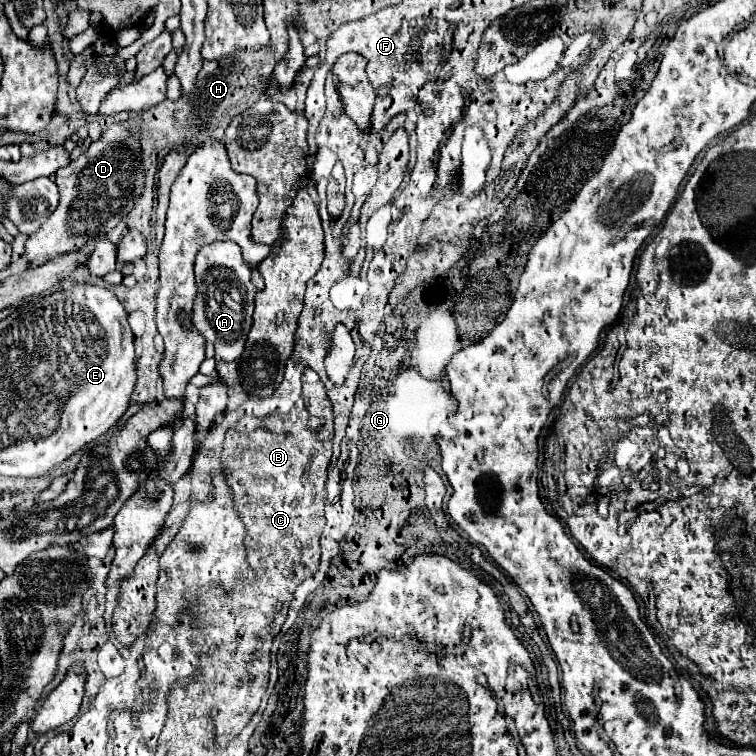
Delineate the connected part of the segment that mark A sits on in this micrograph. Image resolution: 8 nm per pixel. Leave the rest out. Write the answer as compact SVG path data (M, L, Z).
M216 242L198 252L194 266L198 296L194 300L192 322L204 340L214 344L216 360L232 362L238 360L244 352L244 344L252 328L256 296L256 288L250 284L252 270L254 266L242 258L242 250L234 242Z

